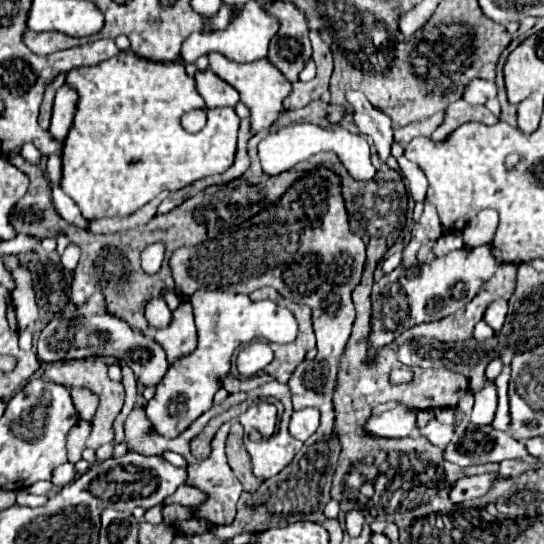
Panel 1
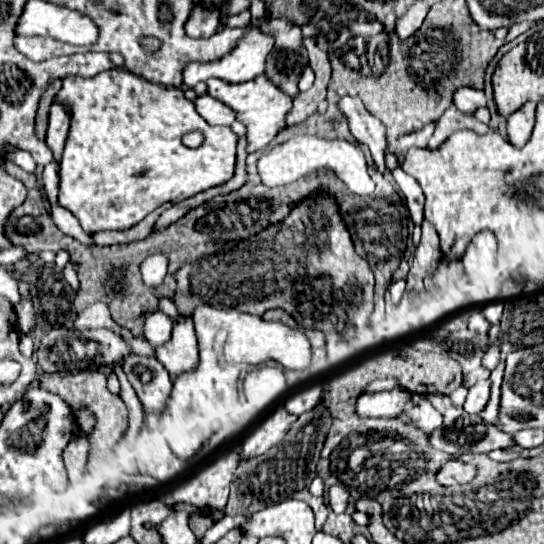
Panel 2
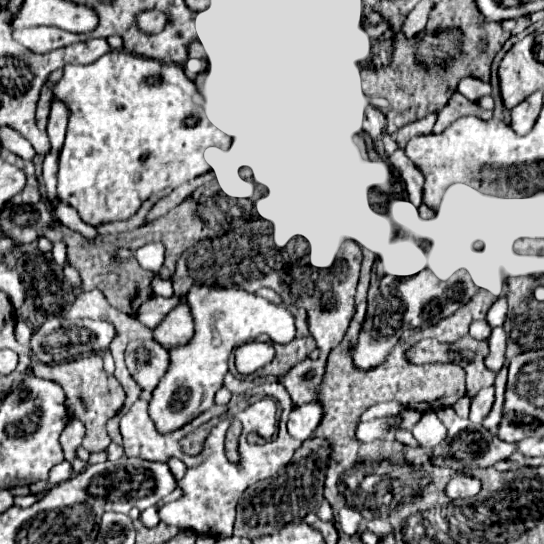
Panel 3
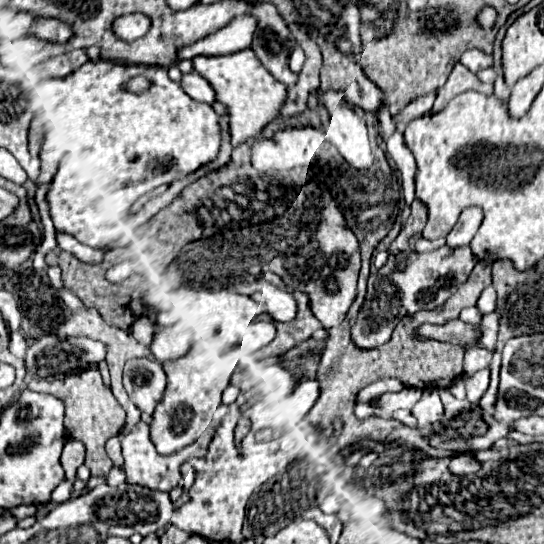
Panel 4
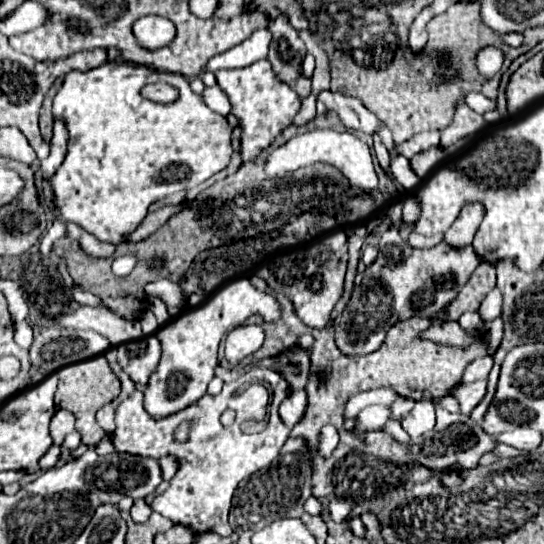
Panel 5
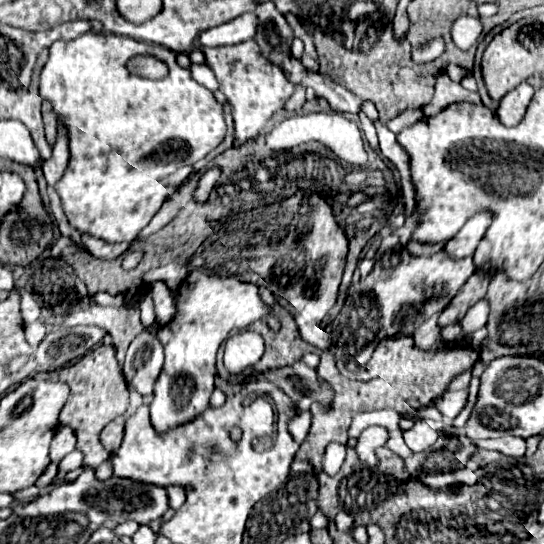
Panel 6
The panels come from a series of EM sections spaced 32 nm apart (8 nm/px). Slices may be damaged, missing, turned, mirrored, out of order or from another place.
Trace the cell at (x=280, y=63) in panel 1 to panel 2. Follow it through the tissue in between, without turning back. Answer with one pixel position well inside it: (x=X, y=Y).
(x=286, y=63)

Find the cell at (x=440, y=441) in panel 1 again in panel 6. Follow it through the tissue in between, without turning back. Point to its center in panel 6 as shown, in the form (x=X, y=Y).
(x=422, y=437)

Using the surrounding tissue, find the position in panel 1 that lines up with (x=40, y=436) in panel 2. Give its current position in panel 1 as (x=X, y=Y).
(x=40, y=423)

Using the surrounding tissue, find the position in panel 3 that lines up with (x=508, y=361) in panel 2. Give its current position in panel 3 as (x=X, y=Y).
(x=512, y=365)

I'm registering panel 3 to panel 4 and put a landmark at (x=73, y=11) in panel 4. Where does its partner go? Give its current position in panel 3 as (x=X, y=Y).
(x=92, y=0)

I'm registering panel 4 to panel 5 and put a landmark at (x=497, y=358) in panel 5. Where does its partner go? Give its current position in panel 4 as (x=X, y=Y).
(x=495, y=348)

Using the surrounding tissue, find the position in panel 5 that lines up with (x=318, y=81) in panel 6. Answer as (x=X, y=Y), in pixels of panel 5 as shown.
(x=327, y=95)

